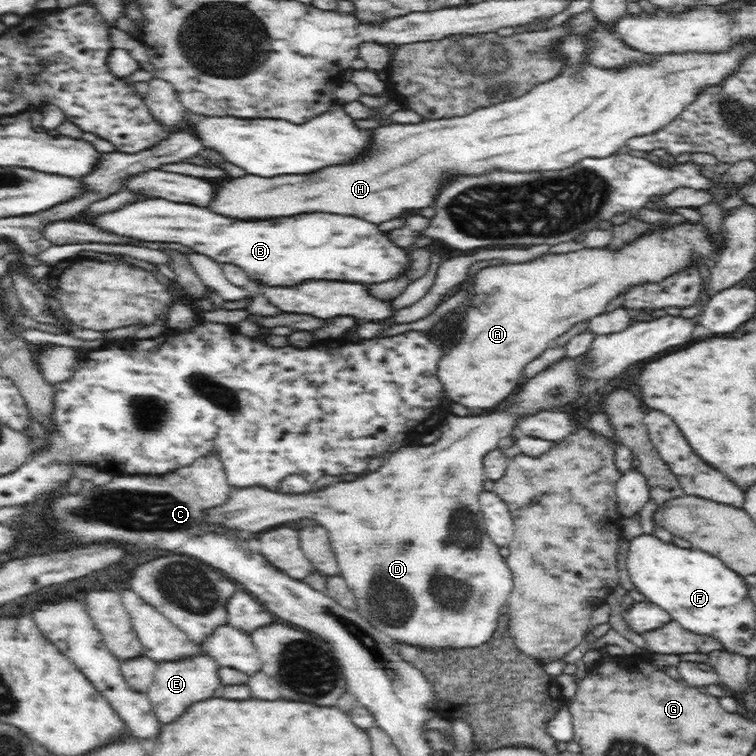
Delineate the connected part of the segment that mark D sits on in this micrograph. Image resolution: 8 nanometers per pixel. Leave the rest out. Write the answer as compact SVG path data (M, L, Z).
M584 355L576 358L564 357L555 364L552 364L548 369L530 378L528 384L524 386L524 390L520 390L522 394L516 391L514 393L514 400L503 403L501 405L502 408L496 410L494 414L488 414L488 416L472 416L472 418L458 418L458 416L448 416L446 418L445 416L438 426L442 435L435 443L421 445L418 440L410 441L408 442L408 446L392 452L378 470L372 471L363 477L358 476L355 480L334 483L320 490L309 491L304 494L278 493L272 490L266 490L261 486L233 487L224 504L206 509L203 512L201 522L205 526L211 526L211 528L228 528L228 530L244 530L244 532L264 532L264 530L268 530L268 528L272 528L276 524L284 524L288 520L314 520L327 530L340 575L345 580L348 589L355 596L358 614L362 618L365 618L370 623L370 626L388 635L391 640L396 640L400 644L408 644L408 646L420 646L424 650L446 650L446 648L462 650L462 648L476 648L482 642L486 642L486 638L490 638L492 632L497 628L498 617L501 615L499 609L506 604L506 600L514 587L512 572L510 572L505 558L500 554L499 546L494 544L488 534L486 534L486 524L480 509L479 494L483 491L482 485L486 479L483 471L484 457L491 450L498 449L499 441L503 438L515 435L513 424L520 415L535 413L542 409L556 410L559 406L572 403L577 399L582 393L582 387L586 384L578 383L575 379L575 367L580 366L582 358L584 358Z

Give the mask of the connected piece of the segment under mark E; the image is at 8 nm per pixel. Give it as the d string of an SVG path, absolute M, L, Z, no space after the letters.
M207 654L178 662L157 663L153 683L149 686L146 695L160 726L176 721L190 706L214 698L214 692L222 687L217 679L217 669L215 660Z

